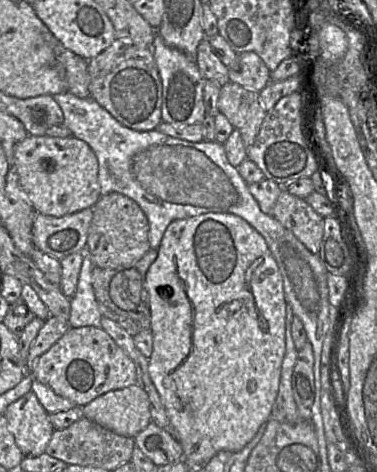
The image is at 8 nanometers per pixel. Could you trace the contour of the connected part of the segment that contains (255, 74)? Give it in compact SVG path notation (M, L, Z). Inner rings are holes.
M252 51L238 54L239 70L229 70L229 80L256 92L262 91L270 80L270 70Z

